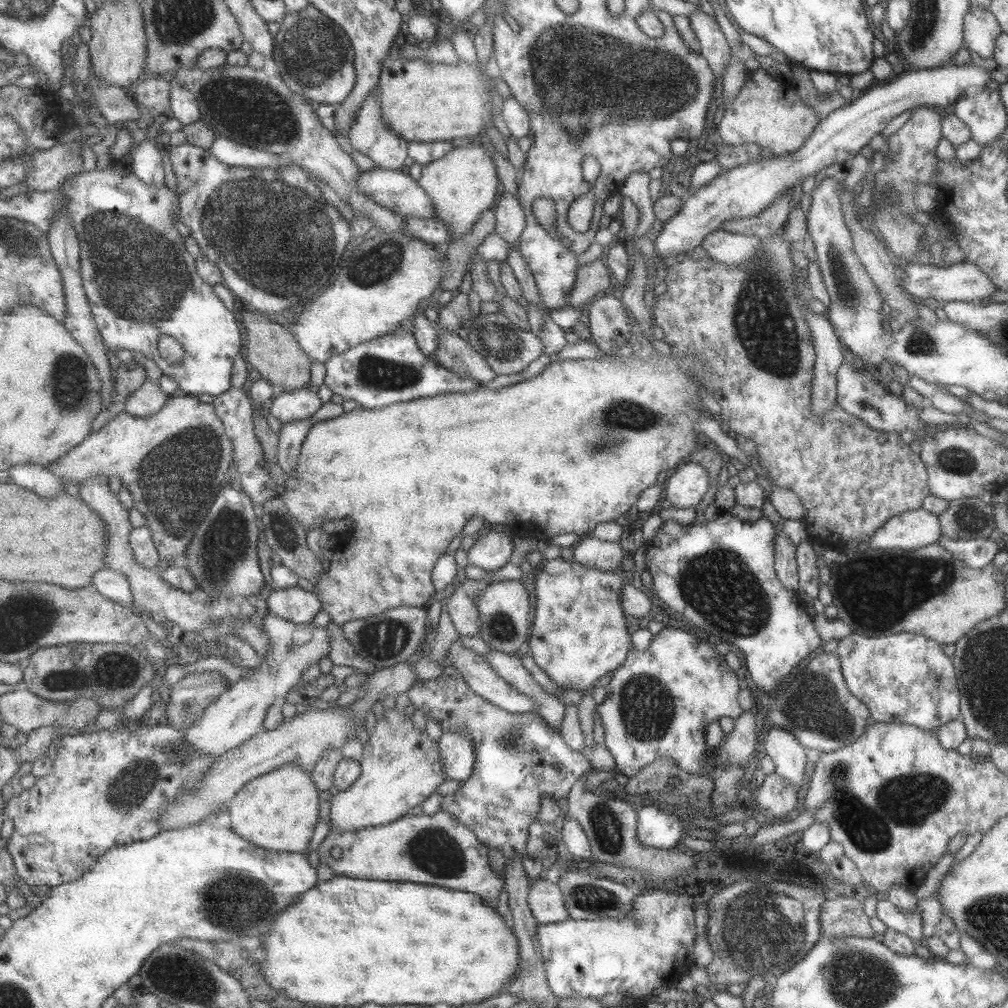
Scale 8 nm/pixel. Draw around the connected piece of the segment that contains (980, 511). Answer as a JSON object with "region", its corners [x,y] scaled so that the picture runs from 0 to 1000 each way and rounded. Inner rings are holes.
{"region":[[[953,493],[946,497],[940,497],[938,505],[930,511],[936,532],[947,536],[966,535],[980,533],[987,524],[985,512],[985,499],[976,498],[972,493]]]}

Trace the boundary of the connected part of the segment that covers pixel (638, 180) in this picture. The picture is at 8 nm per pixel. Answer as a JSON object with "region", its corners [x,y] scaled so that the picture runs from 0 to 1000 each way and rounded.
{"region":[[[638,171],[628,172],[619,179],[616,185],[615,192],[624,196],[632,206],[634,219],[627,233],[622,239],[625,244],[629,244],[630,238],[636,234],[641,234],[644,227],[647,226],[650,214],[647,208],[647,202],[643,192],[644,175]]]}

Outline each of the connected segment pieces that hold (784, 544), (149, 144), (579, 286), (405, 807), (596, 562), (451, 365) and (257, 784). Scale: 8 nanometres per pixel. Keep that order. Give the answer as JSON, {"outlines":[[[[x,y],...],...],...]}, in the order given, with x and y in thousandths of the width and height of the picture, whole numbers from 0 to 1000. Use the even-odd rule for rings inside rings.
{"outlines":[[[[769,526],[769,536],[767,536],[767,563],[770,572],[777,579],[779,585],[791,588],[793,585],[789,547],[789,540],[779,532],[779,529]]],[[[144,138],[130,151],[132,154],[132,171],[147,184],[161,187],[164,185],[164,161],[162,151],[150,138]]],[[[595,254],[586,261],[580,261],[574,265],[572,280],[566,290],[563,304],[575,306],[581,301],[584,302],[592,294],[597,293],[598,288],[604,284],[604,269],[598,254]]],[[[392,702],[383,704],[375,714],[372,724],[362,737],[362,748],[359,754],[359,770],[348,782],[329,791],[324,813],[328,822],[352,824],[362,820],[371,820],[392,815],[399,810],[414,806],[426,790],[432,789],[434,782],[444,774],[441,767],[436,735],[426,732],[422,725],[416,725],[408,714],[407,704],[394,706]]],[[[580,531],[574,536],[568,543],[568,548],[571,557],[596,566],[616,564],[617,555],[621,551],[613,537],[594,536],[586,531]]],[[[435,324],[438,337],[432,353],[438,362],[457,373],[477,377],[481,381],[493,375],[493,369],[489,367],[481,352],[471,347],[465,337],[457,335],[451,328]]],[[[285,758],[246,777],[232,790],[227,803],[229,819],[255,839],[281,845],[303,845],[318,813],[314,783],[308,766]],[[316,808],[316,811],[314,810]]]]}

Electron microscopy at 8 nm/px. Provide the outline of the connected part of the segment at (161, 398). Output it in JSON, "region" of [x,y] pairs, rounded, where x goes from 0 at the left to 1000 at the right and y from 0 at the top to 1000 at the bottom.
{"region":[[[146,378],[124,398],[122,407],[137,414],[147,414],[156,411],[166,401],[169,393],[162,389],[157,379]]]}

